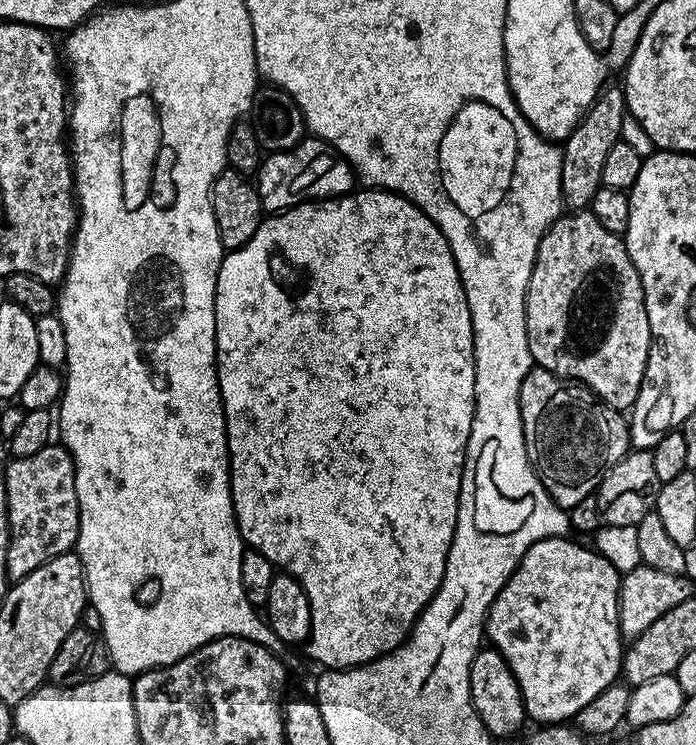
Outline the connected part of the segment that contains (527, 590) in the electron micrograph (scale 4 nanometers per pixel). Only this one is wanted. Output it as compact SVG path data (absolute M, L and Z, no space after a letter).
M557 534L542 542L534 542L534 546L530 546L530 550L526 550L526 554L520 559L520 565L514 570L514 574L506 582L506 586L502 586L502 590L494 598L486 621L486 636L491 647L498 649L504 655L514 678L518 678L518 686L522 690L524 699L525 713L531 719L533 716L534 719L540 720L536 722L544 726L571 721L578 714L578 710L582 710L582 706L586 706L586 702L594 702L594 698L598 698L598 694L602 694L602 690L617 683L624 659L624 648L618 626L618 594L620 593L621 573L616 571L616 567L612 565L612 561L607 555L599 556L594 549L583 548L582 545L575 544L572 540L563 540L562 536Z

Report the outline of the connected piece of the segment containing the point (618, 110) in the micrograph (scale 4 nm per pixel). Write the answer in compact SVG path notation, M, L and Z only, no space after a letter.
M619 87L606 92L588 109L584 119L562 144L560 191L563 203L567 207L569 204L572 207L569 209L572 210L584 210L591 205L594 194L602 186L602 170L606 154L610 154L610 150L621 139L620 127L626 115L624 93Z

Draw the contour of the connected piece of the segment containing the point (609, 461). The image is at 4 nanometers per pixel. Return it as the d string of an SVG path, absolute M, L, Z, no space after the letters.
M539 366L533 367L522 382L520 417L524 423L524 445L528 451L528 461L544 483L548 495L561 509L571 510L576 504L587 501L599 488L605 471L616 465L629 451L630 424L625 417L623 420L620 416L623 415L617 409L607 403L597 402L591 391L575 383L565 382L561 377L552 372L545 372Z

